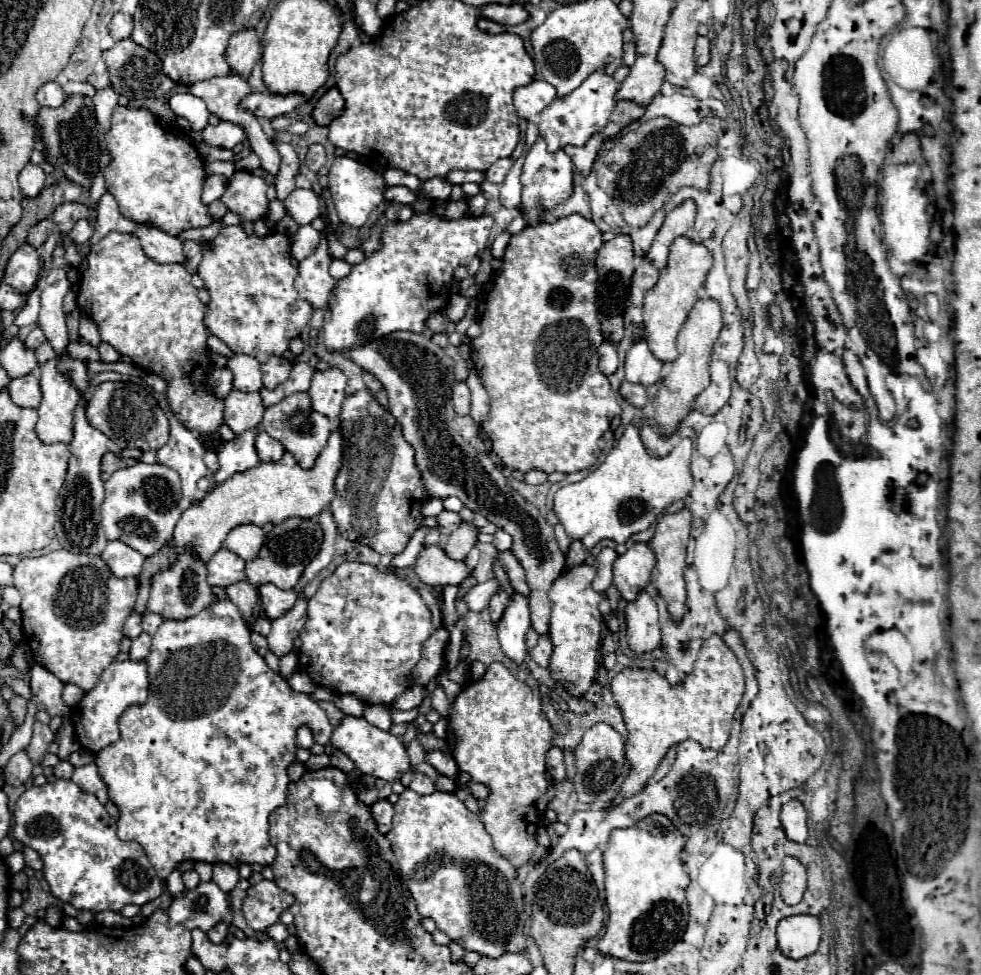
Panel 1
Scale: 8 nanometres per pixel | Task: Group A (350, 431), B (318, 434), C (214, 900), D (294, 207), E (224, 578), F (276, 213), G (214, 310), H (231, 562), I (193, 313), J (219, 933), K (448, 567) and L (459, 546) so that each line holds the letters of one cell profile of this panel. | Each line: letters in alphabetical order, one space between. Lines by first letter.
A
B
C
D
E H
F
G
I
J
K
L

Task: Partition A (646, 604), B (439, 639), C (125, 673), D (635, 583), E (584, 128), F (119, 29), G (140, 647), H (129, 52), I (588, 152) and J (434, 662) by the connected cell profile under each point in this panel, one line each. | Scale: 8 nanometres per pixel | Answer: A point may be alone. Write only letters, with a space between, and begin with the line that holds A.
A
B J
C
D
E
F
G
H
I

